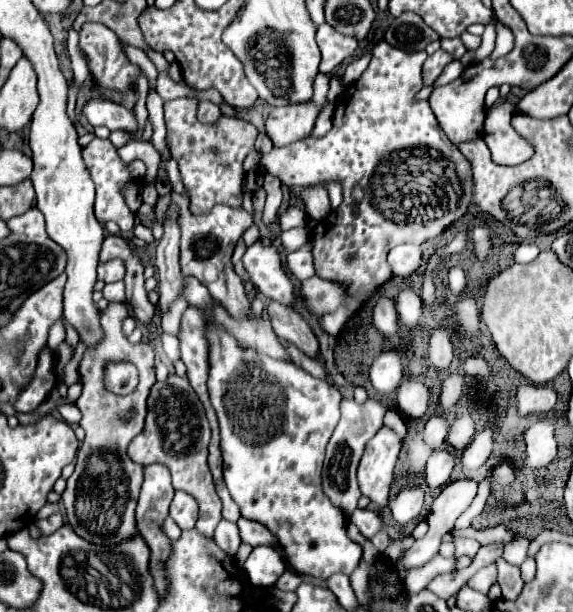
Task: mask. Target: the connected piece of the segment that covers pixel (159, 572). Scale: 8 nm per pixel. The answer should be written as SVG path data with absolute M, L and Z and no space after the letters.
M147 465L145 467L145 481L143 481L139 503L137 503L137 529L151 549L151 573L155 577L155 587L159 591L159 595L165 595L165 589L167 589L167 583L165 583L167 577L163 573L163 561L171 553L171 541L161 533L161 525L163 525L165 517L169 515L171 499L173 499L173 487L171 487L169 469L165 465Z

